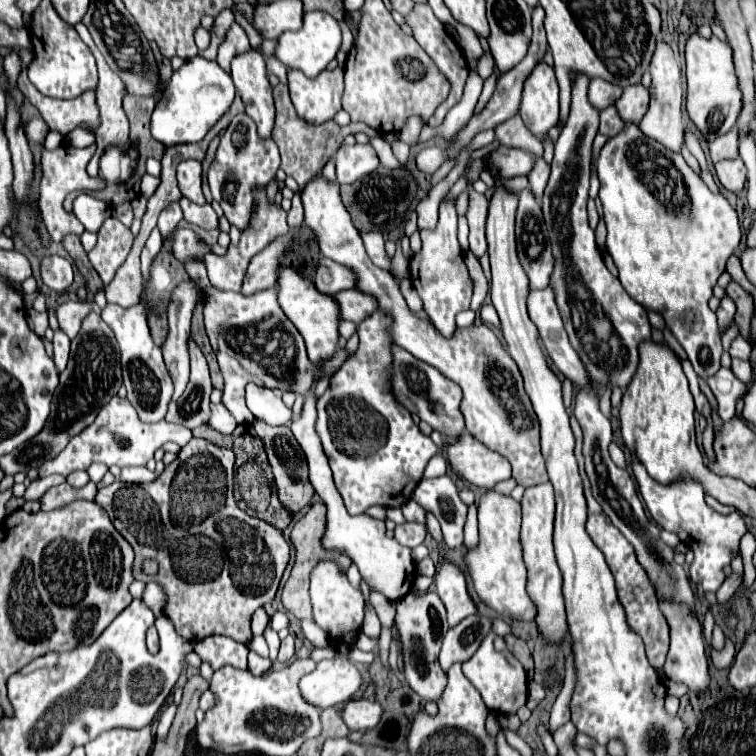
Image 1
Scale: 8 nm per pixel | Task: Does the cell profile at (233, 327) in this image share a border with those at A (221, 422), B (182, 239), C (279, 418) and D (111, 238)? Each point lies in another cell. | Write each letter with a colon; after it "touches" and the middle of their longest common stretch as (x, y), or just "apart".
A: touches (228, 410)
B: touches (194, 261)
C: touches (267, 387)
D: apart

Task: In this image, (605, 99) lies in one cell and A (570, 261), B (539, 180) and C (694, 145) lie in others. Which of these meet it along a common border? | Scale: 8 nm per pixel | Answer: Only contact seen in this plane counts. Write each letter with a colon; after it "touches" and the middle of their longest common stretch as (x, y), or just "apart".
A: touches (588, 97)
B: apart
C: apart

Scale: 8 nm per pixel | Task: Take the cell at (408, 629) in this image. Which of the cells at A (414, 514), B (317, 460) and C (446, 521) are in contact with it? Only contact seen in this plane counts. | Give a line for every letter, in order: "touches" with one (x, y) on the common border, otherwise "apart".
A: apart
B: touches (402, 597)
C: apart

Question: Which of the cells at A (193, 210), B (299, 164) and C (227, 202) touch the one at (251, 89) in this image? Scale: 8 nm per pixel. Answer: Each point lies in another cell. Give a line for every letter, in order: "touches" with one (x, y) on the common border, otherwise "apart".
A: apart
B: touches (275, 111)
C: touches (256, 126)

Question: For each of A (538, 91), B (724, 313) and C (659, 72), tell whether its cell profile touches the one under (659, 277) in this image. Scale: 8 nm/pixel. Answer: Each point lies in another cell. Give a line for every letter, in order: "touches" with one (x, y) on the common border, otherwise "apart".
A: apart
B: touches (717, 321)
C: touches (657, 141)

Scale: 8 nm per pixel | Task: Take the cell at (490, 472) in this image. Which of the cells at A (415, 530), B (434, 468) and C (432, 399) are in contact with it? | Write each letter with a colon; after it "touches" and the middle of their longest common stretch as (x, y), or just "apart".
A: apart
B: touches (448, 461)
C: touches (455, 440)

